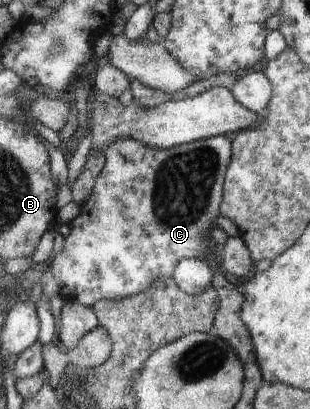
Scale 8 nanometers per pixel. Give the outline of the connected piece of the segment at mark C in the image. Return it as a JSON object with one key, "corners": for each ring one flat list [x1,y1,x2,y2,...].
{"corners":[[224,135,209,137,208,139,196,140,184,145,170,147,170,149,156,149,142,145,142,143,130,138,115,140,104,150,103,169,99,173,98,179,95,180,95,185,91,189,91,195,83,202,79,208,79,213,76,217,69,221,69,235,65,238,63,250,54,257,50,265,51,273,59,286,60,291,65,298,71,301,76,301,84,307,91,307,96,301,120,301,125,297,142,293,152,285,152,281,162,279,162,277,171,277,174,265,181,259,197,259,203,261,203,258,208,253,211,247,209,239,210,229,212,229,214,219,219,214,218,207,222,195,223,177,226,171,231,154,231,141,226,139]]}

